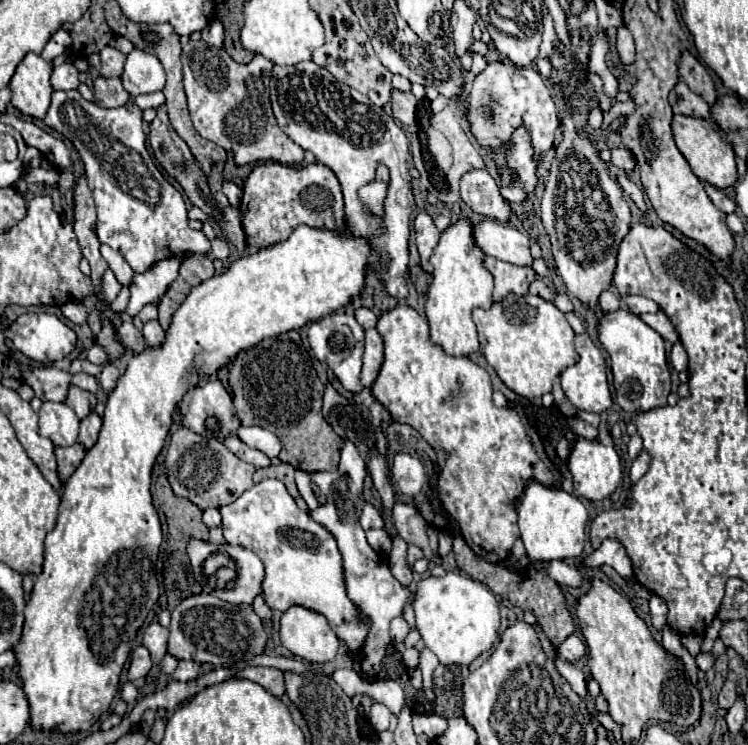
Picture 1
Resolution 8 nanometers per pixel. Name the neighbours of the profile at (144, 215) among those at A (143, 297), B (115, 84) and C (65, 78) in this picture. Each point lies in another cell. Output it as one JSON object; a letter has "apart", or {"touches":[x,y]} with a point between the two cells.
{"A":{"touches":[155,262]},"B":{"touches":[110,108]},"C":{"touches":[63,89]}}

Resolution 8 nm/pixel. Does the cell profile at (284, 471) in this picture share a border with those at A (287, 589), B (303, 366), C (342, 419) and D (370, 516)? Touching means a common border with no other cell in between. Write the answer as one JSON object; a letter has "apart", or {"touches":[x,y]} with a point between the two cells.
{"A":{"touches":[281,482]},"B":{"touches":[289,464]},"C":"apart","D":"apart"}

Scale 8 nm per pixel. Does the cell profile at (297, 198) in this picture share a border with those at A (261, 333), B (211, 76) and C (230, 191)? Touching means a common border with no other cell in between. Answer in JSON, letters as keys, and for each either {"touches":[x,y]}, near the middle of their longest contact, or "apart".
{"A":{"touches":[293,230]},"B":{"touches":[279,162]},"C":{"touches":[240,198]}}

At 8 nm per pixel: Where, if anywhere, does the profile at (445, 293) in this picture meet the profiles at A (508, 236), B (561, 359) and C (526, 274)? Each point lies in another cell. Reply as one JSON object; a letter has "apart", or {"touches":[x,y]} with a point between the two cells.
{"A":{"touches":[474,242]},"B":{"touches":[475,323]},"C":{"touches":[492,277]}}

